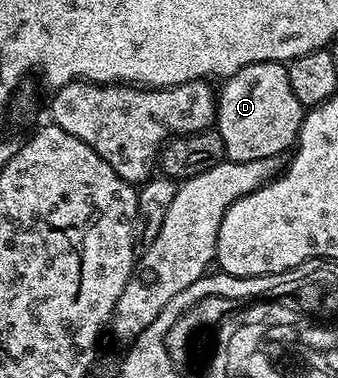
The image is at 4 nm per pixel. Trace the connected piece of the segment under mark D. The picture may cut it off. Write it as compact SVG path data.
M267 60L242 66L221 84L214 128L220 133L227 159L254 162L254 158L283 157L295 145L306 109L294 95L283 63Z

